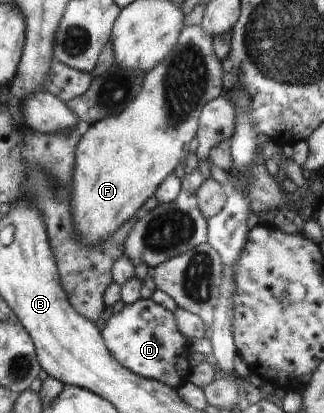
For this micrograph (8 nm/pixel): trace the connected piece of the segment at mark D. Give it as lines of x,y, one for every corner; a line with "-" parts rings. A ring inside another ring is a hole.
140,298
133,304
125,305
118,314
112,315
101,336
105,340
106,349
124,369
141,378
178,389
188,374
188,360
182,354
186,340
178,330
172,312
151,299

